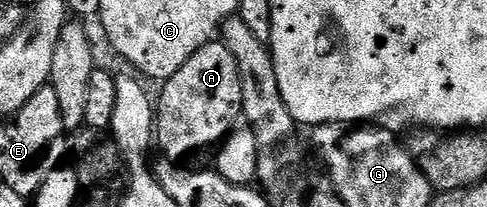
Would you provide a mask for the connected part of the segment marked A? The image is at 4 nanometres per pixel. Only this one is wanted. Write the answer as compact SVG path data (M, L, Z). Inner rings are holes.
M222 42L203 44L187 62L168 80L163 81L160 101L154 104L154 144L164 151L163 155L173 162L184 162L187 156L203 148L219 145L231 131L232 123L240 108L240 71L234 56Z

